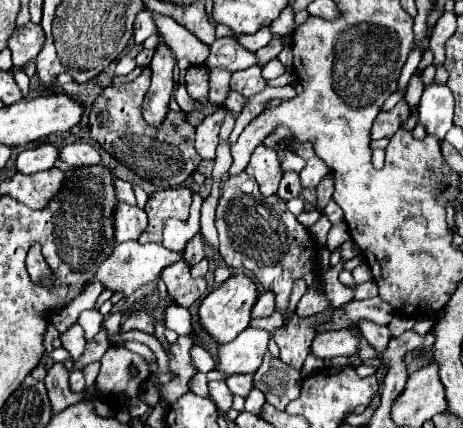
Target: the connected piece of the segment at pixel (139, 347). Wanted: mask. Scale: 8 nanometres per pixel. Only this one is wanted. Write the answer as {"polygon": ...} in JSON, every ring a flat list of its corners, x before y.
{"polygon":[[137,341,118,342,114,344,114,346,120,345,126,347,134,353,141,355,147,361,155,361,155,355,153,351,151,351,151,349,145,344,142,344]]}

